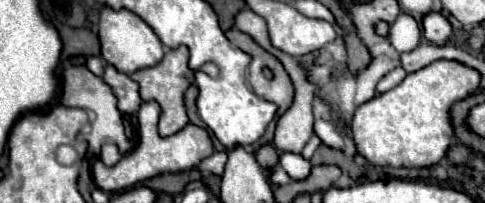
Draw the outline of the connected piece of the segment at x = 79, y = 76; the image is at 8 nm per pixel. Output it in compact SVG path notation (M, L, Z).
M69 65L63 69L63 89L61 89L61 103L65 107L81 107L89 113L91 119L91 135L89 135L89 147L101 147L111 139L117 145L131 145L129 137L125 135L125 125L123 125L123 115L117 109L117 99L111 93L111 87L103 83L103 79L95 77L87 67L75 67Z

